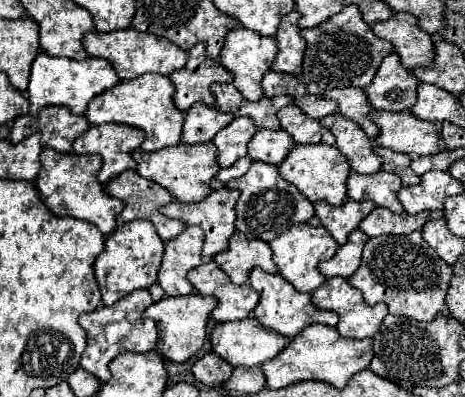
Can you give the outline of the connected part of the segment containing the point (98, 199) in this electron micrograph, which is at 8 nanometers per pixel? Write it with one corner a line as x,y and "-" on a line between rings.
43,148
41,152
41,172
35,178
35,188
41,196
41,202
57,216
71,216
77,220
87,220
95,224
105,236
115,230
115,218
123,210
123,202
117,202
105,194
103,186
97,182
97,172
101,168
99,154
77,156
73,152
61,154
53,148

